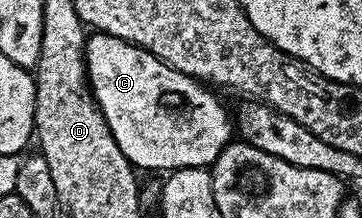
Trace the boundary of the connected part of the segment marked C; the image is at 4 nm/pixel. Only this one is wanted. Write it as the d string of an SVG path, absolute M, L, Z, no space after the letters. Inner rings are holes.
M91 33L86 39L84 57L88 63L88 78L92 83L96 101L106 115L106 123L110 126L116 144L120 144L120 152L124 152L131 166L139 171L162 170L161 172L193 166L213 167L214 161L232 138L231 119L230 122L226 119L226 110L218 103L213 89L207 88L199 79L173 70L155 54L141 50L138 46L111 34Z

